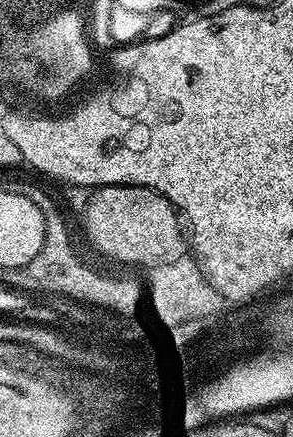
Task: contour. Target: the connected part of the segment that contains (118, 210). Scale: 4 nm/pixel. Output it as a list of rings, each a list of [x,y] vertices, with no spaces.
[[[96,187],[91,191],[81,220],[87,226],[88,241],[105,258],[119,263],[136,263],[145,269],[167,266],[183,257],[189,247],[180,212],[164,195],[158,195],[150,187]]]

